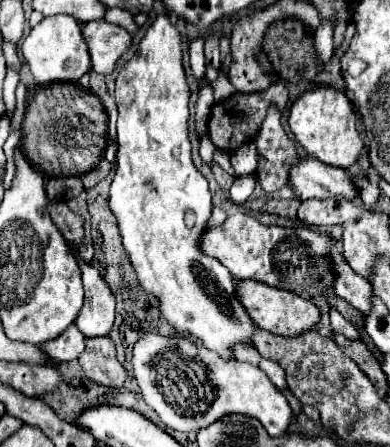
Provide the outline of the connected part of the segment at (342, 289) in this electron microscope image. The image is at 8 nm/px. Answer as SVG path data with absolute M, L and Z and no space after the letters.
M334 245L332 253L328 253L328 257L332 257L332 261L336 261L336 285L334 285L336 295L346 299L360 313L366 313L370 307L370 295L372 295L370 283L364 277L360 279L360 277L356 277L356 273L352 273L352 267L344 261L340 245Z

